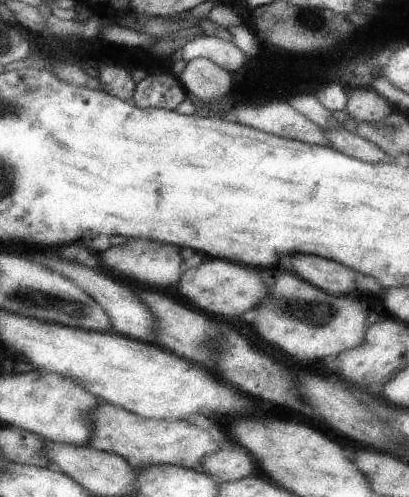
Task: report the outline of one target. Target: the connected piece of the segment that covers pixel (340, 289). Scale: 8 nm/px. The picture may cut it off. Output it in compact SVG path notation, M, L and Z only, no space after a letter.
M290 255L292 270L304 281L331 295L348 295L356 288L351 268L314 255Z

